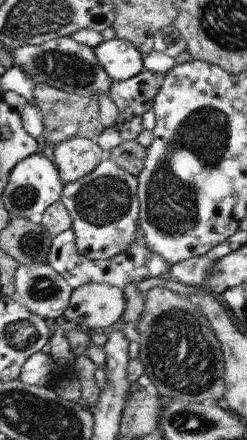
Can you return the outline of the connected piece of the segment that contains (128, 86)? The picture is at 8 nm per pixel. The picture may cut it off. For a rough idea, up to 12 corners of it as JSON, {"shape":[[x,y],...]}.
{"shape":[[144,70],[109,94],[119,111],[113,127],[124,142],[142,133],[162,74]]}

